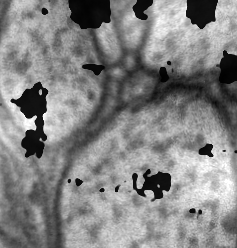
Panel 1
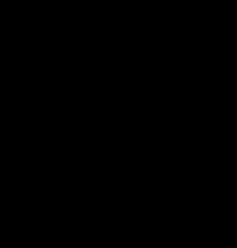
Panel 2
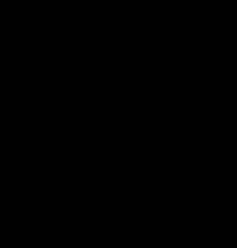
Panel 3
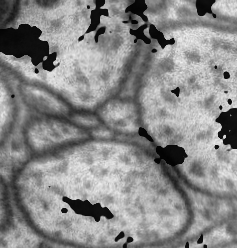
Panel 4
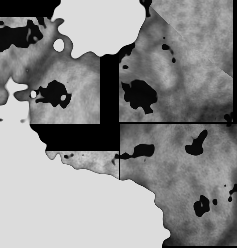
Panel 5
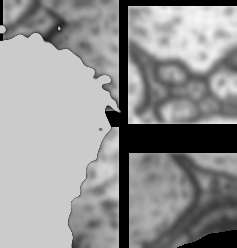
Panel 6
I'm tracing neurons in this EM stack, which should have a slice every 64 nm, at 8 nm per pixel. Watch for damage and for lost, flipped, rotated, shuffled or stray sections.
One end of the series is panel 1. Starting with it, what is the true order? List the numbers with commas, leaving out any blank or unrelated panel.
1, 4, 5, 6

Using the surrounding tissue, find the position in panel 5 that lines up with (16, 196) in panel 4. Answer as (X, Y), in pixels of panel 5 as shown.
(210, 116)

